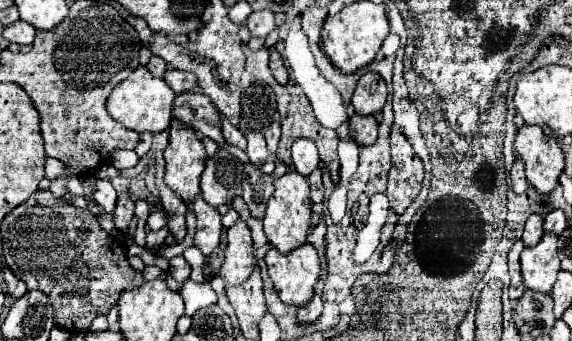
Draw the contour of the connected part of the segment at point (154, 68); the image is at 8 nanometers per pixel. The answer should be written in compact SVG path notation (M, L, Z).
M152 56L150 62L146 64L146 68L148 68L148 72L150 72L152 76L162 78L162 74L164 74L164 70L166 70L166 62L164 62L160 56Z

